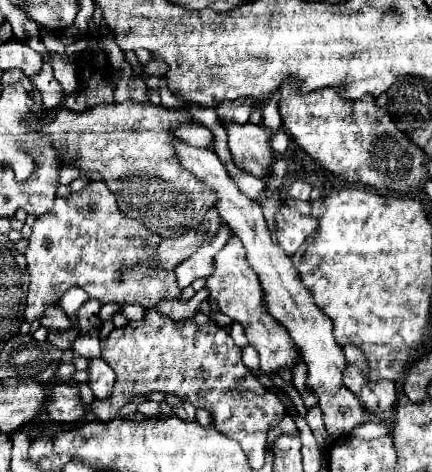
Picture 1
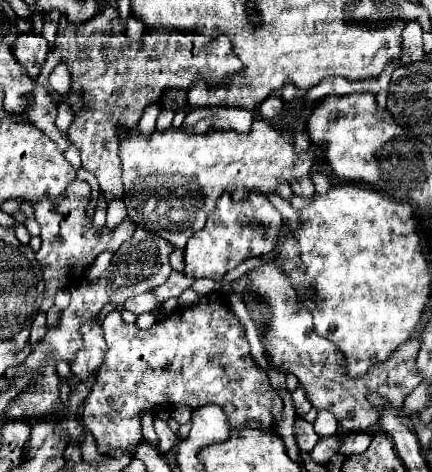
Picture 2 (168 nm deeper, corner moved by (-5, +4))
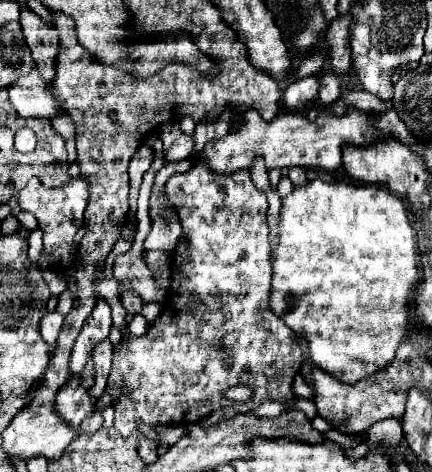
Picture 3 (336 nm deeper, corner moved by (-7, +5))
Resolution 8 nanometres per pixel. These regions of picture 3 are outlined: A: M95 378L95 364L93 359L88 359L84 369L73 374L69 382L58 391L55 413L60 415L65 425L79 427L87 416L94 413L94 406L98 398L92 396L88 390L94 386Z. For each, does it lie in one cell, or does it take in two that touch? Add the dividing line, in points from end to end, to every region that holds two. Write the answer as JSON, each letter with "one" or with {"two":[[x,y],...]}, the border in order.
{"A":"one"}

